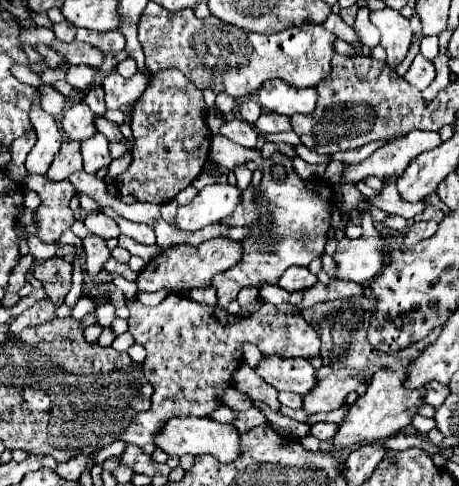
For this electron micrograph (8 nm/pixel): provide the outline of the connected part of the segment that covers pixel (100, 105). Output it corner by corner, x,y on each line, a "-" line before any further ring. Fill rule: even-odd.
92,86
88,90
88,94
84,96
84,102
90,106
90,110
96,116
104,116
104,112
106,112
106,106
104,106
104,90
100,86

